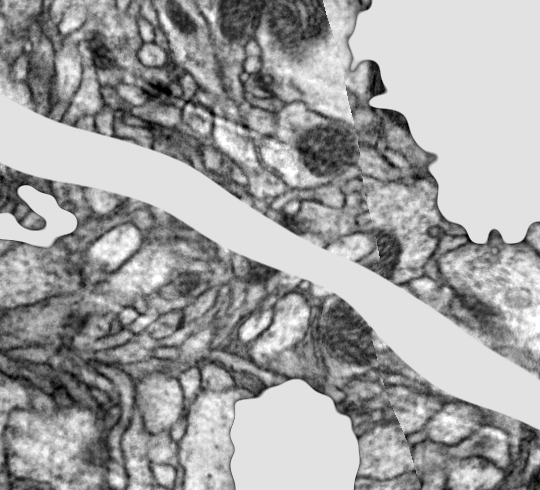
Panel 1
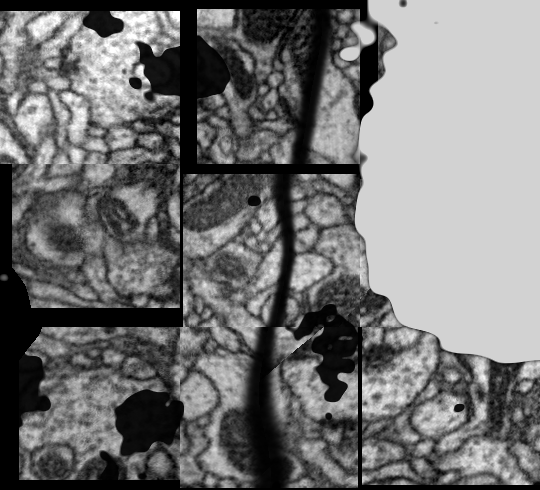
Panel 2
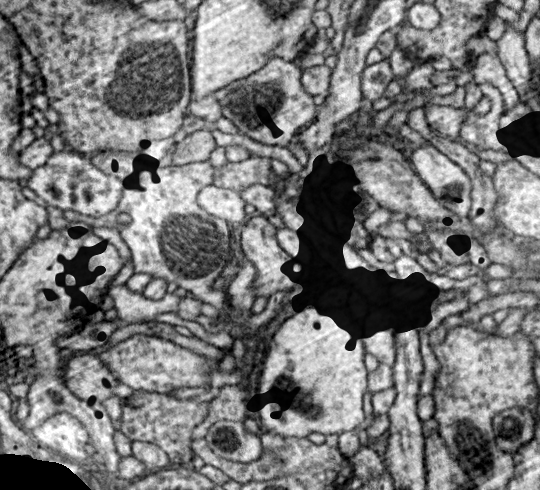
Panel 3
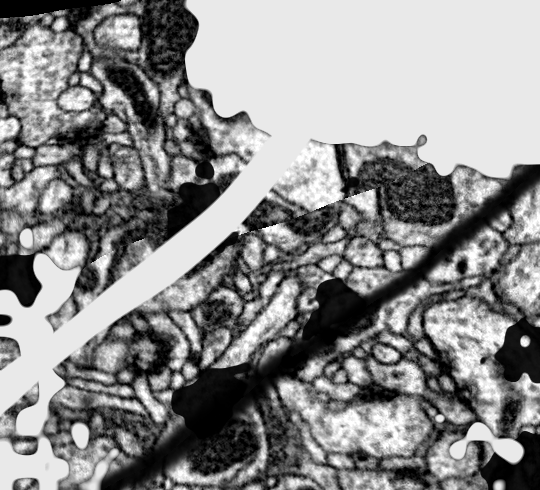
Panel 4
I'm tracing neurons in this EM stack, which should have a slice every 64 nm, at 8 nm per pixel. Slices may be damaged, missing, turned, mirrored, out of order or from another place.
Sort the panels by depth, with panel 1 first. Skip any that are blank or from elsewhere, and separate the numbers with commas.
1, 3, 4, 2

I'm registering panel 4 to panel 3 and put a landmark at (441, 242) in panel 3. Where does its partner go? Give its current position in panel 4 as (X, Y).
(121, 349)

